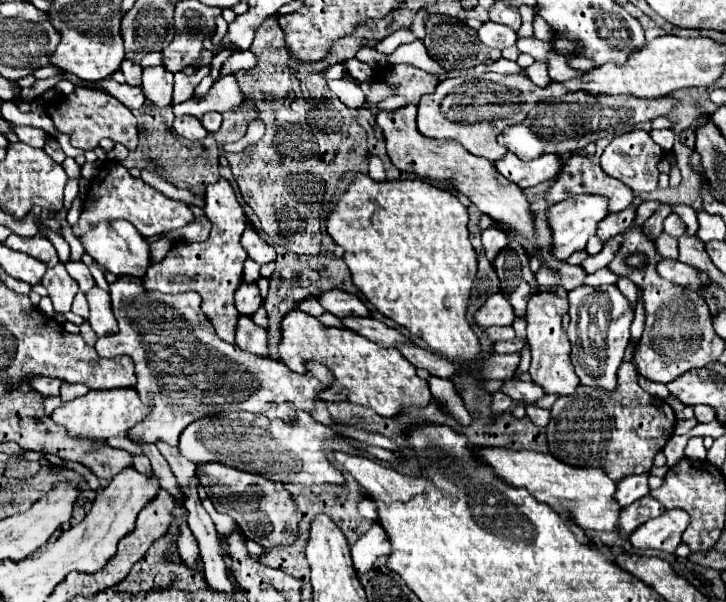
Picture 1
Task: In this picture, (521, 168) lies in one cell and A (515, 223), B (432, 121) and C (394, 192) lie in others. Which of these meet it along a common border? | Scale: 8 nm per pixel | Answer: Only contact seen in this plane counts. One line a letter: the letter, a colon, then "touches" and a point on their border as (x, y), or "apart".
A: touches (505, 177)
B: touches (501, 157)
C: apart

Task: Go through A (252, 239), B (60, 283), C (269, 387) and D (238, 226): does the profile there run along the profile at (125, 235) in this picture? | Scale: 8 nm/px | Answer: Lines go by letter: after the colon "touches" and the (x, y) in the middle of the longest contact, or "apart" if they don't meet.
A: apart
B: apart
C: touches (129, 275)
D: touches (146, 270)

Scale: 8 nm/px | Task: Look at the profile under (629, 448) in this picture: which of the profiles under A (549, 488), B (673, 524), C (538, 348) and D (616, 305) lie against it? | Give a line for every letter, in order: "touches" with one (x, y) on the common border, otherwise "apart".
A: touches (582, 467)
B: apart
C: touches (570, 394)
D: touches (602, 388)

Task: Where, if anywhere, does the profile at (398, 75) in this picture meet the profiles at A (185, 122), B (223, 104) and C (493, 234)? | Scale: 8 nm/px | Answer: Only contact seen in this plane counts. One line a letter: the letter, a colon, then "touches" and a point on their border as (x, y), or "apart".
A: apart
B: apart
C: apart

